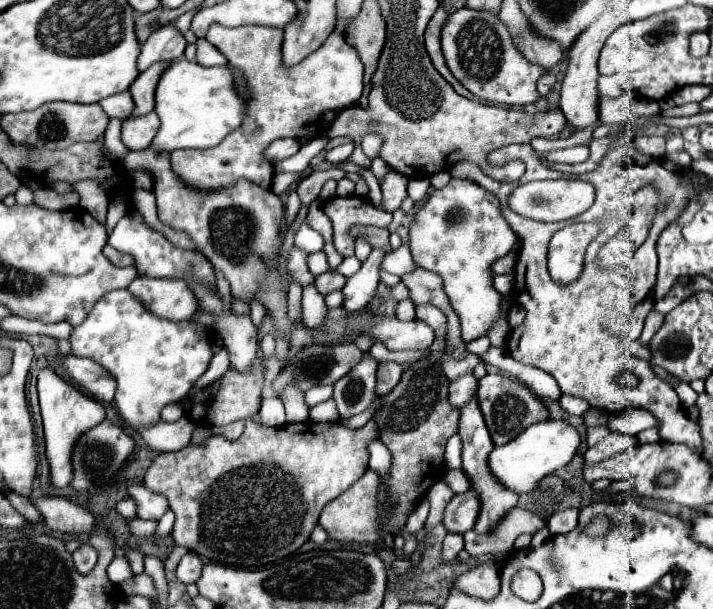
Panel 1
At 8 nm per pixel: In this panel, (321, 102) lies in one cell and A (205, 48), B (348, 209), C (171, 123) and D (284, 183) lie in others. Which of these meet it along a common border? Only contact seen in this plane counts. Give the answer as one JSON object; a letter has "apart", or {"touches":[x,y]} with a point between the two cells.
{"A":{"touches":[218,50]},"B":"apart","C":{"touches":[222,138]},"D":{"touches":[272,180]}}

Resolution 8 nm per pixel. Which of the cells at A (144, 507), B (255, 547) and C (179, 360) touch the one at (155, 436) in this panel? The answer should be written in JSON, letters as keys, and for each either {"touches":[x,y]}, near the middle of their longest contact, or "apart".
{"A":"apart","B":{"touches":[177,449]},"C":{"touches":[148,426]}}

